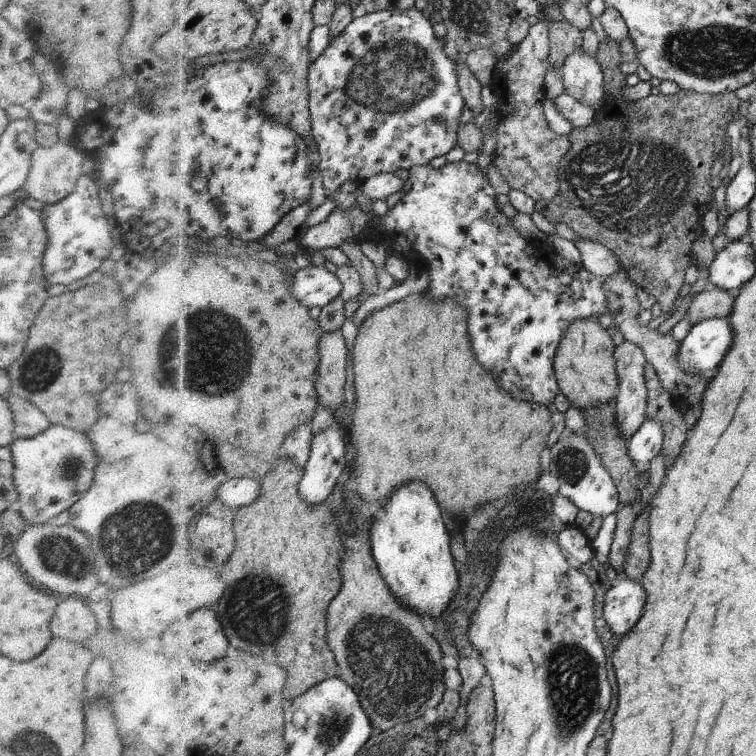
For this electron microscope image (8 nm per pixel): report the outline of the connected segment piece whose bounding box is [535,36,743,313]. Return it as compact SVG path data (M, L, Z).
M607 36L603 42L599 43L596 58L600 58L600 62L604 62L604 69L606 70L605 85L610 90L612 101L608 106L604 106L604 111L598 111L597 120L590 126L573 128L569 134L571 147L566 153L568 158L572 158L572 162L566 166L564 174L558 176L560 178L558 194L549 202L535 201L535 210L540 212L550 222L558 222L558 220L566 218L568 222L572 222L572 227L576 231L582 234L589 234L594 241L602 243L606 248L609 248L619 258L621 268L627 273L628 278L636 284L638 289L648 291L654 297L655 302L660 305L662 312L667 313L671 310L674 301L679 296L681 287L684 284L686 269L696 263L691 248L696 239L705 237L704 228L700 222L703 214L708 210L707 203L714 193L714 190L708 185L710 169L714 164L714 160L723 154L727 141L730 144L730 137L726 132L728 124L732 120L743 120L738 113L738 104L740 104L741 100L736 96L735 92L709 95L680 89L680 92L674 94L674 96L662 96L662 94L660 96L649 95L638 101L627 101L619 93L624 84L626 84L626 76L619 69L619 65L622 63L620 44Z

